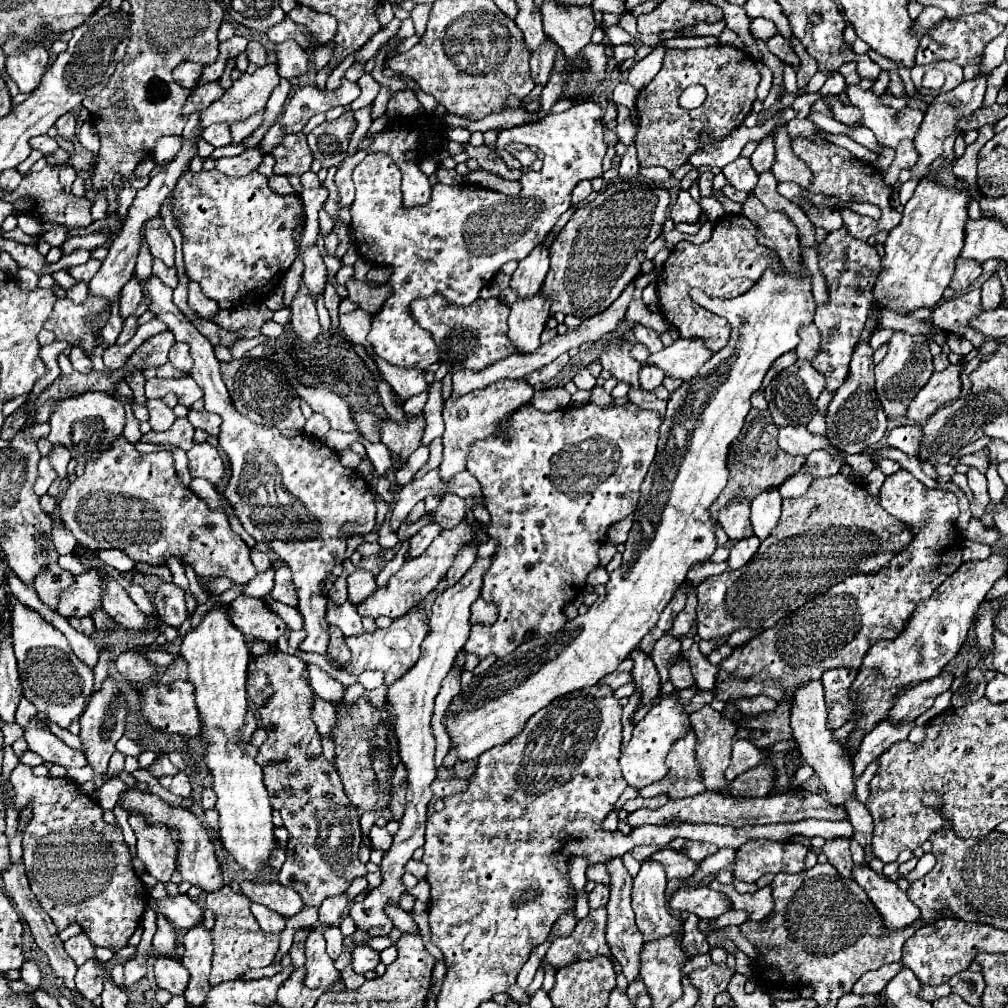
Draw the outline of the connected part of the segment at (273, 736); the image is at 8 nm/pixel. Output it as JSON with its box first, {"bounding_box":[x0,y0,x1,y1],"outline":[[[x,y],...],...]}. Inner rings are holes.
{"bounding_box":[247,640,367,908],"outline":[[[255,640],[251,644],[251,664],[247,672],[247,696],[253,700],[263,728],[267,730],[267,740],[259,748],[257,764],[263,768],[265,788],[271,796],[271,806],[281,812],[283,826],[289,830],[287,844],[287,860],[279,872],[277,882],[287,884],[287,888],[295,888],[299,896],[303,896],[305,908],[321,906],[321,902],[329,896],[343,894],[355,878],[367,876],[365,864],[359,862],[357,850],[361,846],[361,830],[359,830],[359,814],[357,808],[349,802],[343,792],[343,784],[339,780],[337,770],[325,758],[321,758],[321,738],[317,726],[311,720],[311,698],[313,690],[309,682],[303,678],[305,662],[295,656],[283,654],[281,650],[271,650],[275,646]]]}

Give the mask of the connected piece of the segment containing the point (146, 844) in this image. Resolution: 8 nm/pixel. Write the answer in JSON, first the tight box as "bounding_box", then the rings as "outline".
{"bounding_box":[129,814,177,884],"outline":[[[131,814],[129,824],[137,836],[137,854],[145,870],[163,884],[169,882],[177,856],[177,846],[169,830],[163,824],[149,824],[141,814]]]}

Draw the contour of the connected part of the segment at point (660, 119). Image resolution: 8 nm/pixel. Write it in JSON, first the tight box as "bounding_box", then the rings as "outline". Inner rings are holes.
{"bounding_box":[637,46,761,170],"outline":[[[707,46],[707,48],[689,48],[689,50],[679,50],[679,48],[667,48],[663,66],[659,74],[639,92],[637,96],[637,116],[639,116],[639,130],[637,130],[637,156],[641,166],[663,166],[667,170],[679,168],[681,164],[687,162],[687,158],[699,148],[699,136],[705,130],[711,138],[721,140],[725,138],[731,130],[743,124],[743,120],[749,116],[753,102],[757,100],[757,86],[761,82],[761,74],[755,68],[755,62],[739,48],[735,46]],[[691,84],[701,84],[707,90],[707,100],[695,108],[695,110],[681,110],[677,104],[679,94],[691,86]]]}

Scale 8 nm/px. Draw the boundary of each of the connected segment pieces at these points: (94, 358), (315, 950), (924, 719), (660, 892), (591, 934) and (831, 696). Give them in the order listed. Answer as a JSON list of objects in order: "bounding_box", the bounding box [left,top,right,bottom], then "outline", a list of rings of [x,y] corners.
[{"bounding_box":[89,343,109,372],"outline":[[[106,343],[100,345],[100,346],[97,346],[97,348],[95,348],[93,354],[91,354],[91,356],[89,356],[89,358],[92,361],[94,370],[97,370],[100,372],[106,372],[108,370],[102,360],[102,355],[108,347],[109,346]]]},{"bounding_box":[305,930,341,990],"outline":[[[313,930],[307,938],[307,978],[305,986],[307,988],[321,988],[327,990],[341,974],[335,970],[333,960],[325,952],[325,938],[321,930]]]},{"bounding_box":[915,690,952,726],"outline":[[[947,690],[943,694],[939,695],[940,697],[937,697],[933,706],[927,710],[927,712],[923,713],[921,716],[915,720],[916,726],[923,726],[929,722],[929,720],[932,720],[935,716],[941,714],[941,712],[944,712],[951,706],[951,697],[952,692],[951,690]]]},{"bounding_box":[631,860,683,944],"outline":[[[649,860],[641,862],[639,874],[633,878],[631,902],[645,944],[659,936],[671,936],[671,932],[679,932],[679,936],[683,934],[683,922],[667,910],[665,886],[667,880],[663,868]]]},{"bounding_box":[539,908,621,973],"outline":[[[597,908],[597,910],[589,912],[587,918],[577,922],[571,936],[557,938],[551,942],[539,968],[551,966],[551,968],[559,970],[563,966],[575,964],[579,960],[591,960],[595,956],[607,956],[613,962],[615,972],[621,973],[621,965],[611,958],[609,946],[605,942],[605,924],[607,924],[605,908]]]},{"bounding_box":[821,668,857,730],"outline":[[[831,668],[821,676],[825,686],[827,714],[829,714],[827,726],[831,730],[839,730],[841,724],[845,724],[855,712],[855,702],[849,694],[855,676],[857,670],[847,670],[847,668]]]}]

